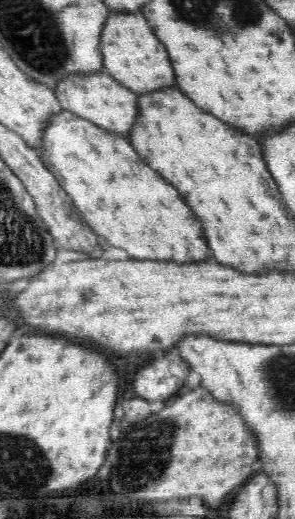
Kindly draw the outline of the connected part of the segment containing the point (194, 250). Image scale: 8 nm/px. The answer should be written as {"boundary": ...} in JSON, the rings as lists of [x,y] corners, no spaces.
{"boundary":[[[64,110],[47,127],[45,147],[46,153],[40,156],[43,163],[56,175],[63,189],[75,201],[77,209],[83,211],[93,231],[105,237],[105,241],[111,247],[123,249],[129,255],[129,259],[139,262],[171,261],[177,265],[193,265],[207,263],[213,257],[203,227],[195,219],[191,207],[181,199],[175,187],[165,183],[151,167],[143,163],[130,140]]]}

